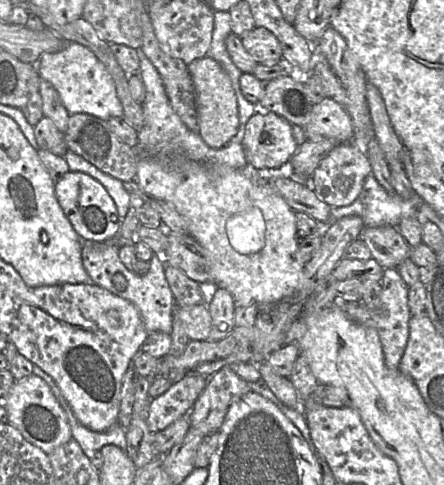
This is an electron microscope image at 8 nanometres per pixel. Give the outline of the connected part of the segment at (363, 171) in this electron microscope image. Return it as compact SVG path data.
M352 142L335 146L320 162L311 177L311 188L317 197L330 207L352 204L359 196L365 179L371 174L371 165L364 149Z

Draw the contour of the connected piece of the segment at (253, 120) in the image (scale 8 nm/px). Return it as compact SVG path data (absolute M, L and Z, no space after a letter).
M259 110L250 117L245 126L242 146L251 171L265 168L287 169L290 159L297 152L299 145L305 140L301 128L294 128L288 120L274 112Z

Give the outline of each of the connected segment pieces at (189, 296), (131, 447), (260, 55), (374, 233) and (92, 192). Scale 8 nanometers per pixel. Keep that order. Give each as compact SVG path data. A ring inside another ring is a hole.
M165 264L165 276L175 299L175 306L204 304L200 284L190 279L181 270Z
M132 418L126 428L126 453L137 469L154 459L153 434L145 418Z
M255 27L241 37L245 50L258 64L274 65L282 60L282 47L277 37L264 27Z
M390 225L364 227L358 239L367 244L372 257L384 269L397 268L406 258L410 258L411 247L397 227Z
M67 172L55 183L55 194L66 217L82 240L103 242L114 239L122 225L117 207L105 187L84 172Z

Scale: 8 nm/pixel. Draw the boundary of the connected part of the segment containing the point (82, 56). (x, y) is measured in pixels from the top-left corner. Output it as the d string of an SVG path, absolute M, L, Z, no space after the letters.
M77 42L67 43L59 52L43 54L36 66L40 77L53 85L70 114L85 113L103 120L123 117L123 106L113 79L89 48Z

